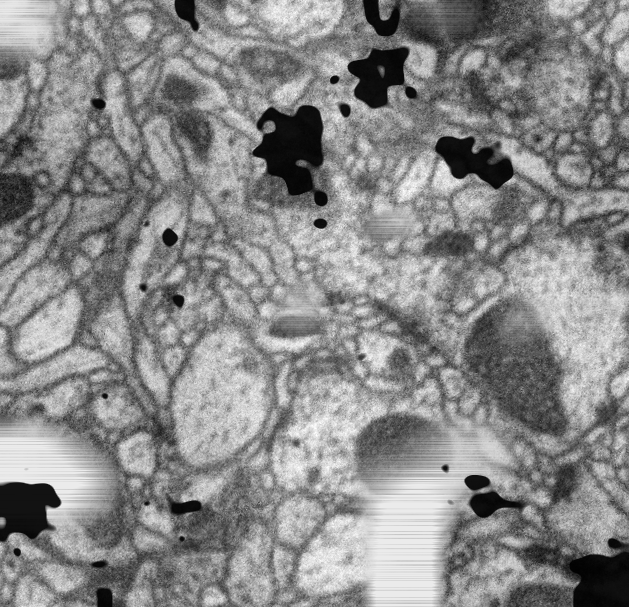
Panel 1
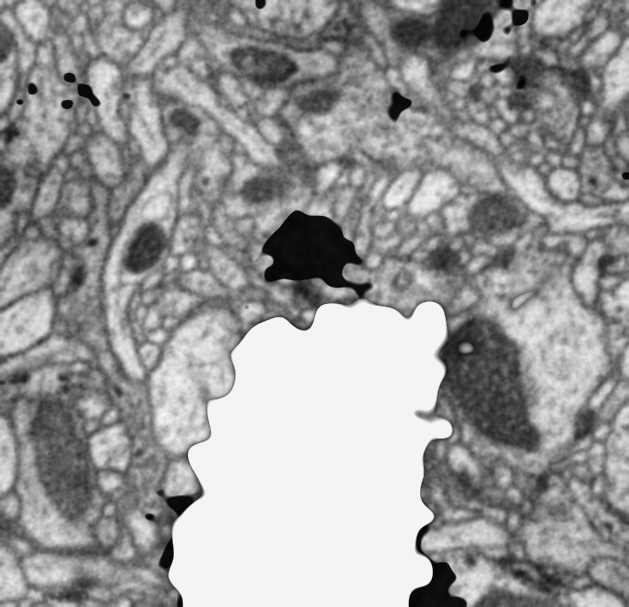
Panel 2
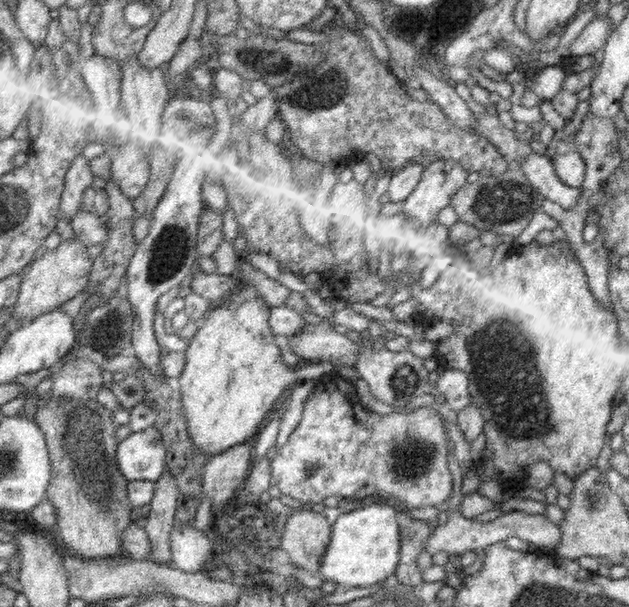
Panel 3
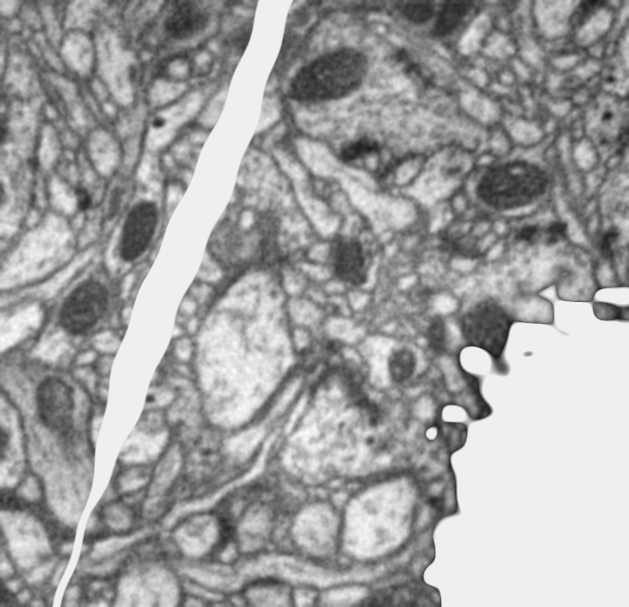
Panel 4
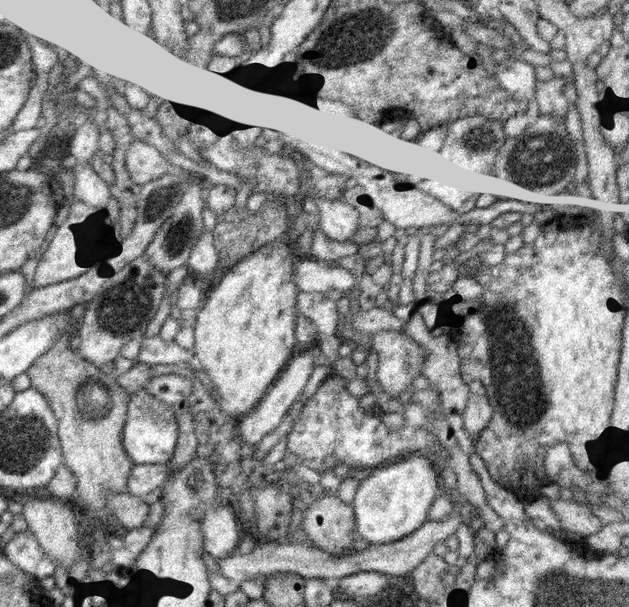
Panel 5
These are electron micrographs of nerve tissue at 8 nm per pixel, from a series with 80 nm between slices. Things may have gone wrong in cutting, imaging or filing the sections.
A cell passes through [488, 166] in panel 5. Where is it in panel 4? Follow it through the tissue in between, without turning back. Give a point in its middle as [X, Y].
[442, 176]

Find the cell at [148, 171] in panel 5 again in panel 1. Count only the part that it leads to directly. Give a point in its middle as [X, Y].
[102, 152]

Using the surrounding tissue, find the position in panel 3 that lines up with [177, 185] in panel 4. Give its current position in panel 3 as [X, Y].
[211, 211]

